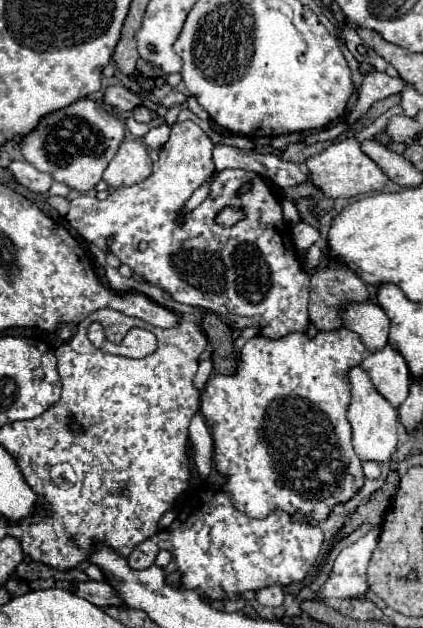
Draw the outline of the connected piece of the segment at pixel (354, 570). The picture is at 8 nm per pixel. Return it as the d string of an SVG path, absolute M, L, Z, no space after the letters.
M373 529L353 545L341 549L341 553L333 563L329 579L323 583L323 587L315 597L323 601L325 599L367 601L369 591L367 567L373 549L377 547L377 541L379 541L379 529Z

